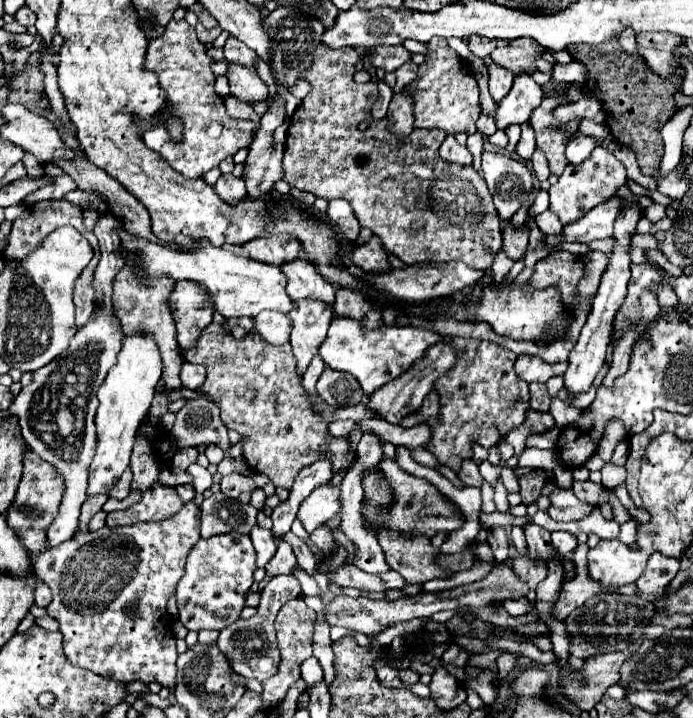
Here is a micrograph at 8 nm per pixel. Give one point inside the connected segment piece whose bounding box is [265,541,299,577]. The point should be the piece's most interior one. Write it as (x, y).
(284, 562)

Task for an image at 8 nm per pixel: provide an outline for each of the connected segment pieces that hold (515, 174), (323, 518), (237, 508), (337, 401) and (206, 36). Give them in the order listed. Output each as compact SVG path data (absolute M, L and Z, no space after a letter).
M485 151L481 155L481 161L483 177L487 181L487 187L491 189L491 197L499 211L499 217L503 221L511 219L521 207L523 197L531 191L533 185L531 171L527 169L525 163L501 153Z
M339 485L319 487L299 507L297 519L303 525L299 521L295 521L291 531L305 541L305 539L309 539L309 533L313 533L315 527L331 521L339 513L341 513L341 489L339 489Z
M215 493L201 503L201 537L209 539L219 533L247 533L255 525L257 509L241 505L237 499Z
M325 369L317 381L317 391L331 407L355 407L363 403L363 389L349 373Z
M197 23L195 29L197 35L199 35L199 39L201 39L203 43L211 43L211 41L213 41L213 39L215 39L215 37L217 37L217 35L220 35L220 33L222 32L219 24L217 24L213 29L209 29L208 31L208 29Z

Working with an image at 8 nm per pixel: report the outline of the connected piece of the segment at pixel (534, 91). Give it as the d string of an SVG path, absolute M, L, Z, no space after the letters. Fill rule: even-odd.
M519 73L513 81L511 91L499 103L497 109L497 127L505 129L513 123L521 125L529 121L531 111L543 101L541 87L531 79L529 73Z

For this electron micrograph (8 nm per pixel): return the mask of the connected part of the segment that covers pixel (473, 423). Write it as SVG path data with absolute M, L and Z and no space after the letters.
M449 339L459 351L459 363L435 381L435 389L441 395L439 419L429 419L433 437L427 449L449 469L459 469L459 461L471 457L471 443L477 441L483 447L493 447L513 427L521 425L525 411L529 409L529 385L521 381L515 371L515 353L507 351L491 341L479 339Z

